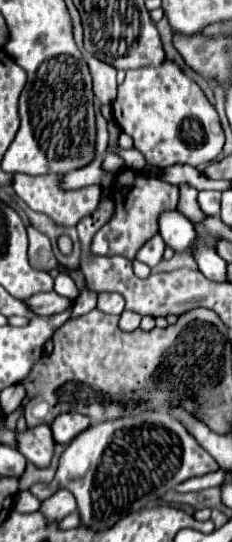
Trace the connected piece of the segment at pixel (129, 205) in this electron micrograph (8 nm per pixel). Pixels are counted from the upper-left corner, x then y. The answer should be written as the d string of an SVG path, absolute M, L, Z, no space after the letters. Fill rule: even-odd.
M127 169L127 173L125 171L117 173L113 195L115 195L115 213L109 219L109 223L101 227L93 237L91 251L95 255L123 255L127 259L133 259L139 247L157 233L159 215L169 209L177 209L179 187L165 183L157 177L147 177L145 173L139 171L135 173Z

